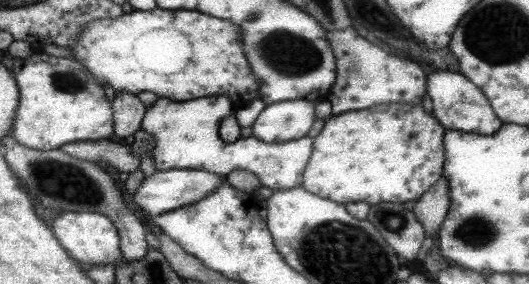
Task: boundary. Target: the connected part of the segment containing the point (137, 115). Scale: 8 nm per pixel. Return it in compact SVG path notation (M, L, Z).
M115 92L113 100L115 109L115 135L129 141L137 131L141 130L141 122L148 107L137 95L127 92Z

